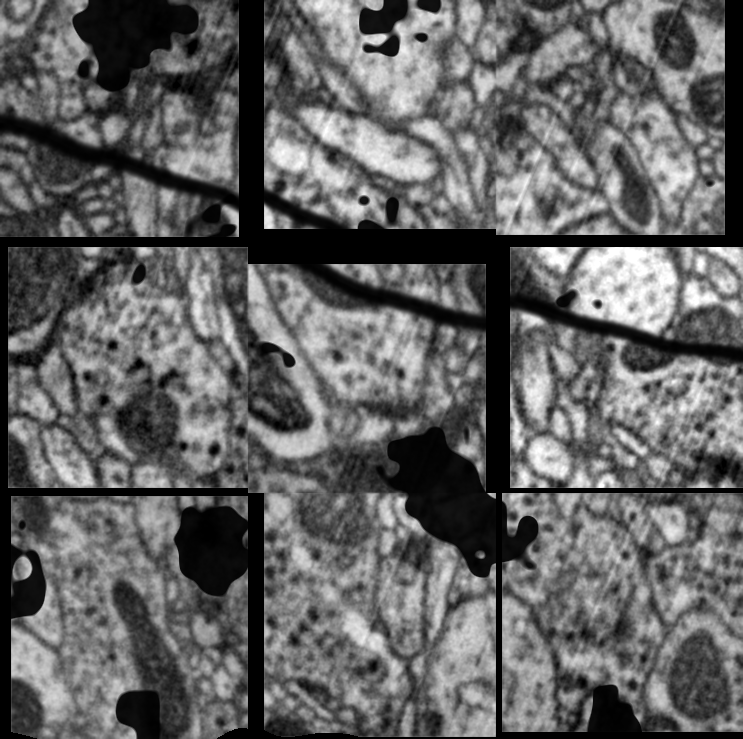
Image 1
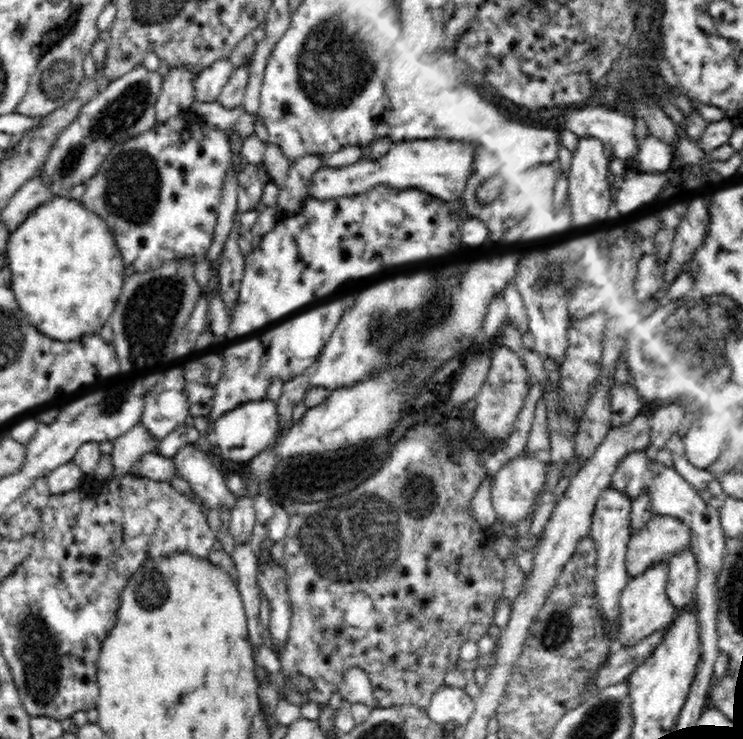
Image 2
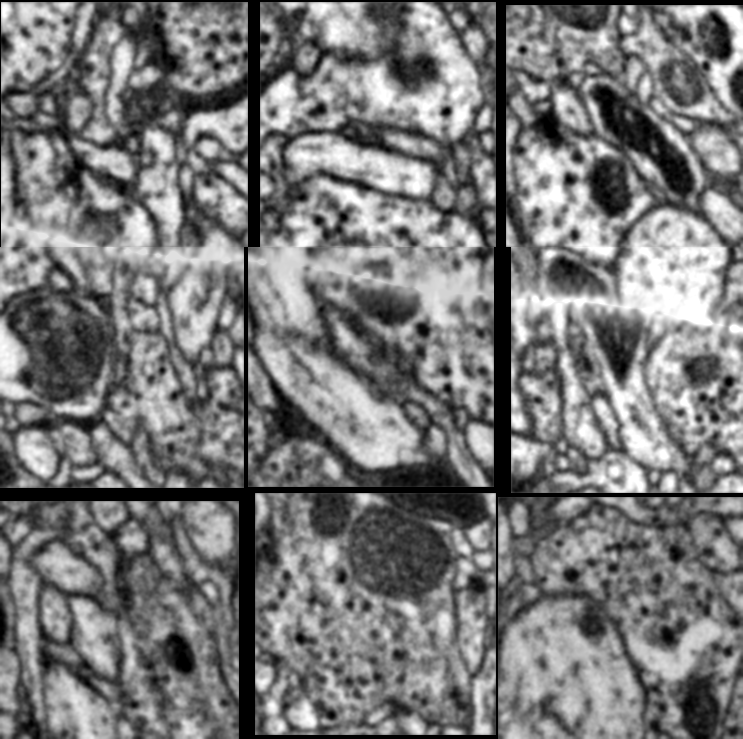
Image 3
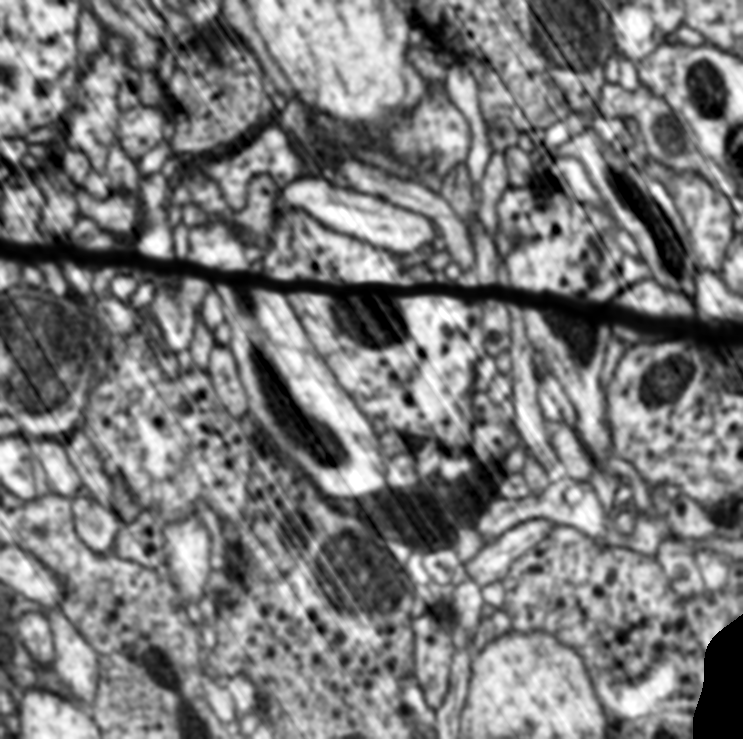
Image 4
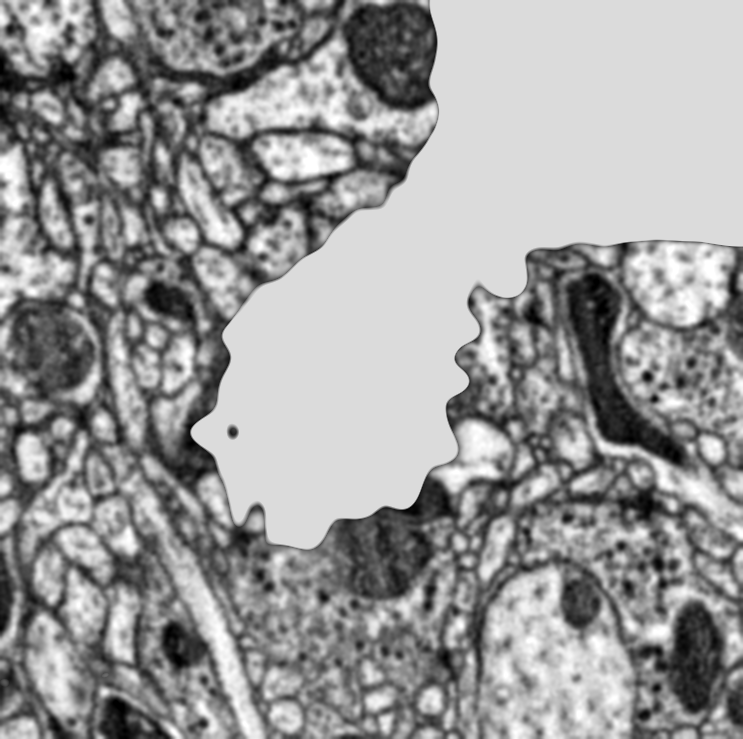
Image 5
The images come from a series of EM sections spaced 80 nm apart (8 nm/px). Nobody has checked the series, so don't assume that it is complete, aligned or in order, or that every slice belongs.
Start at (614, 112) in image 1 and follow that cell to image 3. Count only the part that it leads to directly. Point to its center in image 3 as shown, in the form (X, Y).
(723, 162)

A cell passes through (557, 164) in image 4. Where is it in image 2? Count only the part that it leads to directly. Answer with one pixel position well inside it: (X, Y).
(176, 94)

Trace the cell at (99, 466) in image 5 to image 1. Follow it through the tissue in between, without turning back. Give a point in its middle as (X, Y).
(77, 472)

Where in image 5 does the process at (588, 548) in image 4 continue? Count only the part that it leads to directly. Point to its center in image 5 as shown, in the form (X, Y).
(686, 637)

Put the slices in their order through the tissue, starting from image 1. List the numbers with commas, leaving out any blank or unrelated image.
1, 4, 3, 2, 5

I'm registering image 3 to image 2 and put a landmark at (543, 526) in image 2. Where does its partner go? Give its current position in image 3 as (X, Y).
(190, 550)

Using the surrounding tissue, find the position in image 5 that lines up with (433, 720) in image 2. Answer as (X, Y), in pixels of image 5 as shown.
(299, 734)

